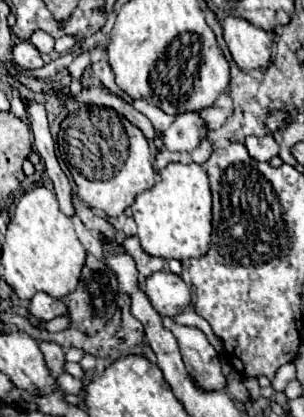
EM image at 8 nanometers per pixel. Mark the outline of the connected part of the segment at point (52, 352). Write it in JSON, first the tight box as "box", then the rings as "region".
{"box":[40,343,64,373],"region":[[[42,343],[40,349],[42,349],[44,357],[46,357],[48,367],[54,373],[62,373],[62,367],[64,367],[64,351],[58,345],[54,345],[54,343]]]}

